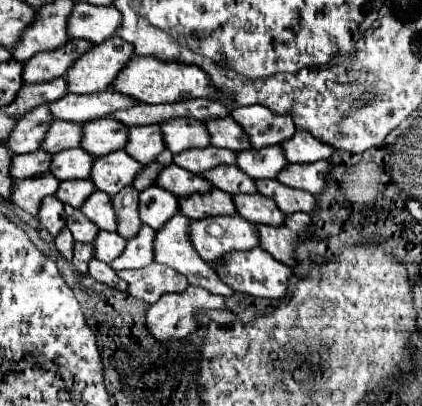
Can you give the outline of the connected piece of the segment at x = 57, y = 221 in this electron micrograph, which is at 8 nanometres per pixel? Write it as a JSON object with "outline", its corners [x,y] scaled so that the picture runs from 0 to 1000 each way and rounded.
{"outline":[[[128,480],[104,485],[104,495],[95,500],[90,544],[95,544],[100,559],[114,564],[114,574],[123,584],[133,584],[147,569],[147,559],[156,554],[156,544],[152,544],[152,505]]]}

